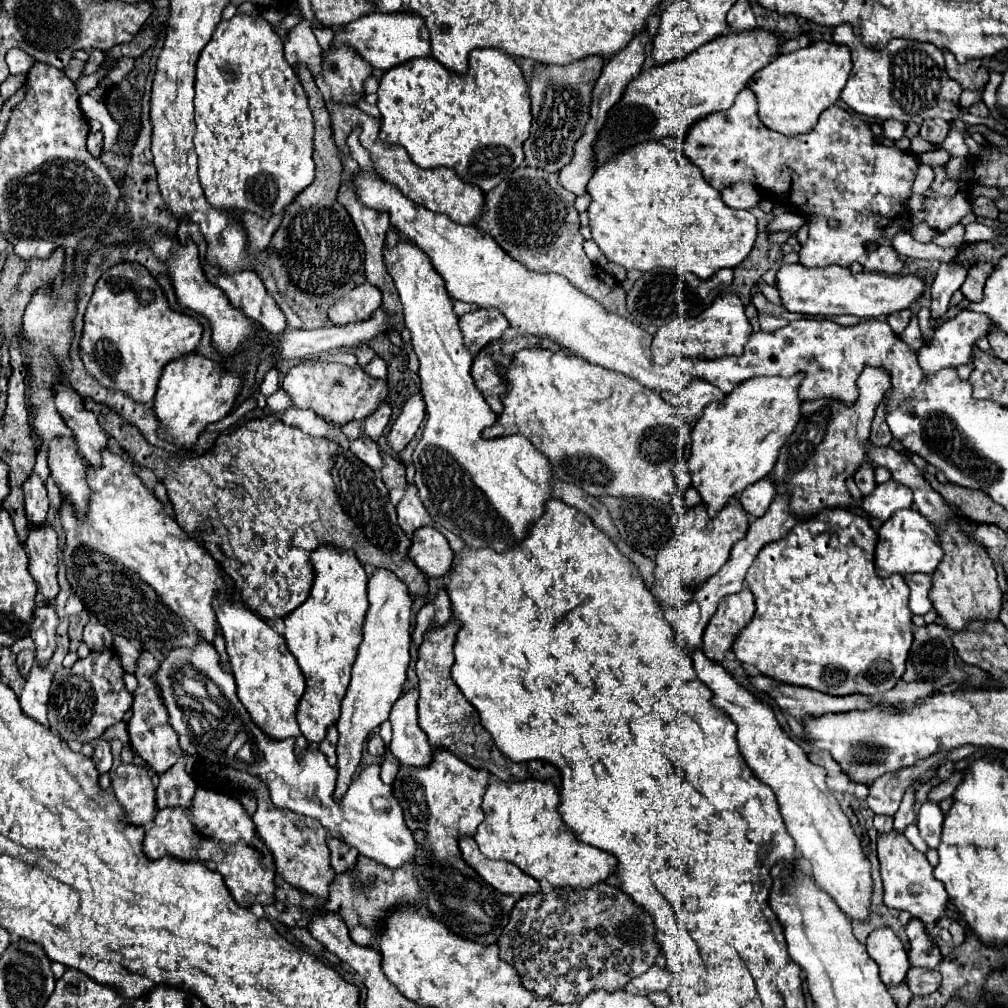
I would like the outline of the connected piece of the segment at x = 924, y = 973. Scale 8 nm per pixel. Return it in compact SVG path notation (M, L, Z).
M912 966L906 974L906 984L914 996L924 996L924 994L936 992L940 988L940 982L942 982L942 976L936 968L930 970L930 968Z

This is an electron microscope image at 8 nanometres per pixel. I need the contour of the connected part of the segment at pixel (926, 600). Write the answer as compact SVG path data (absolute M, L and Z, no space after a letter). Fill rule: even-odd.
M930 574L906 576L906 584L910 586L910 612L926 614L932 608L932 602L930 602L932 578L930 578Z

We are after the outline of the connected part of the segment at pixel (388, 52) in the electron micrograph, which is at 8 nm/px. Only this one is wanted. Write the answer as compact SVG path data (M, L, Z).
M370 12L346 26L342 26L334 38L334 44L348 44L354 46L364 60L368 60L378 70L390 70L392 66L398 66L406 60L430 56L432 46L428 44L428 28L424 28L424 22L420 16L400 16L400 12L384 14L384 12Z

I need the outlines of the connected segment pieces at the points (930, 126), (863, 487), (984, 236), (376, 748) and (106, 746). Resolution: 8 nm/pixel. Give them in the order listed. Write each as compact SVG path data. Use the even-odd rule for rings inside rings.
M932 118L932 120L924 120L922 126L920 126L920 136L932 144L940 144L946 134L948 134L950 126L946 120L942 118Z
M864 464L864 466L854 474L854 478L856 478L856 484L858 484L862 496L868 496L868 494L876 488L876 480L874 480L874 468L872 468L872 464Z
M974 222L974 224L968 224L966 226L966 236L964 236L964 242L978 242L978 240L994 240L996 234L990 226L984 226L982 222Z
M374 734L374 736L368 740L368 752L370 752L374 758L384 758L384 756L386 756L386 744L384 744L384 740L382 740L378 734Z
M98 738L96 746L94 746L94 754L92 760L96 762L96 768L100 774L108 772L112 768L112 752L110 752L110 740Z

